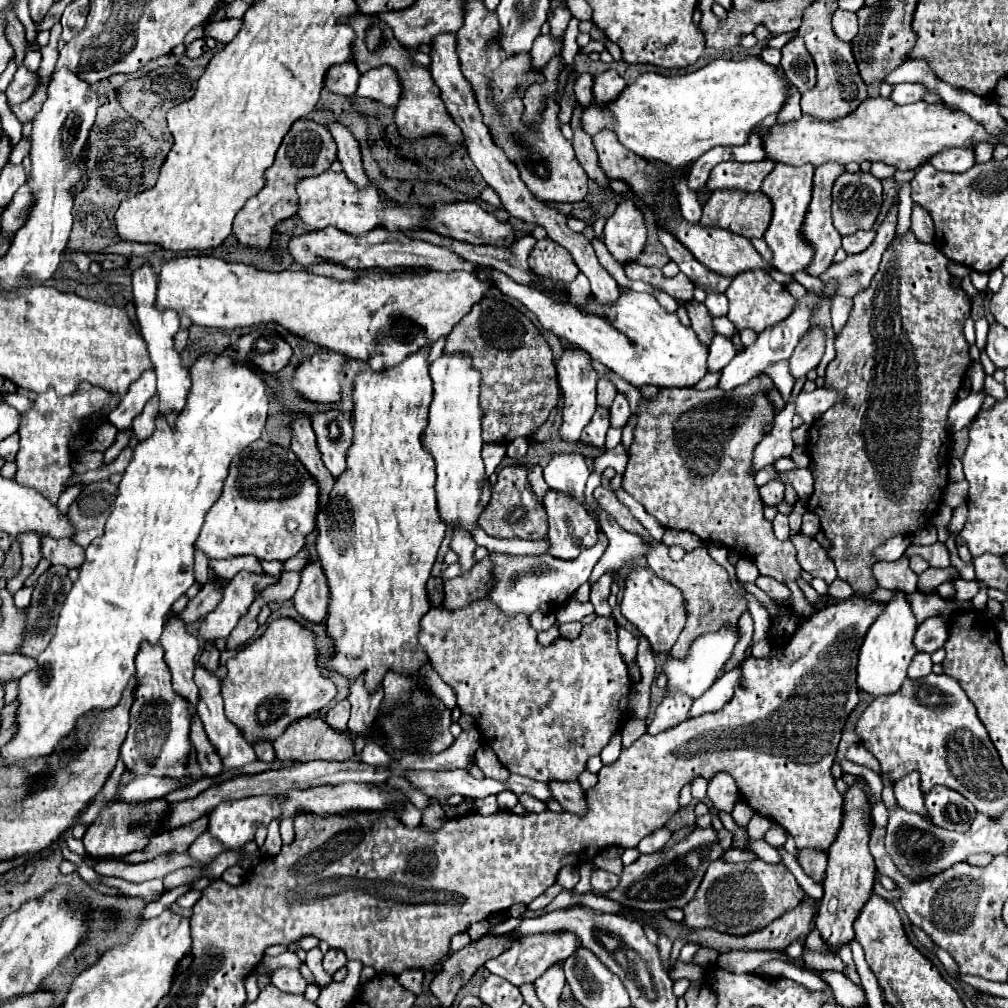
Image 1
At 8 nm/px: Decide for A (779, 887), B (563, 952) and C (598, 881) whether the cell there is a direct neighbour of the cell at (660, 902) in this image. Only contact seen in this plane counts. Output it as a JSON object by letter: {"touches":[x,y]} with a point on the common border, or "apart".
{"A":{"touches":[700,881]},"B":"apart","C":{"touches":[599,890]}}

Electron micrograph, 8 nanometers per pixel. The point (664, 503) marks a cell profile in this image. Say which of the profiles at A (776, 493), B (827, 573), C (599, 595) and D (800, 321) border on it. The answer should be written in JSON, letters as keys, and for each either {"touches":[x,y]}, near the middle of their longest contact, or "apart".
{"A":{"touches":[760,497]},"B":{"touches":[796,554]},"C":"apart","D":{"touches":[738,385]}}

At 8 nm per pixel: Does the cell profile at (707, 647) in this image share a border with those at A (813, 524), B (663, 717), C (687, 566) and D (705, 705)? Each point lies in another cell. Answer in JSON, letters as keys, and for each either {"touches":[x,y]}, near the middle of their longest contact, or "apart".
{"A":"apart","B":{"touches":[681,693]},"C":{"touches":[696,639]},"D":{"touches":[705,691]}}

